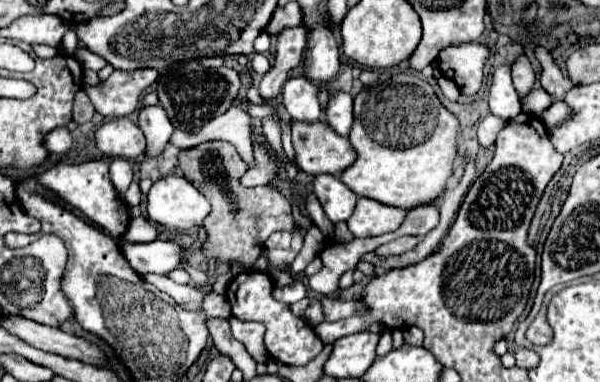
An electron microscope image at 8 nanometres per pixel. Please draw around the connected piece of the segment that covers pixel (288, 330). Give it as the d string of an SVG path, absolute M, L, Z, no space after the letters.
M254 270L254 272L238 274L228 284L228 302L232 306L232 314L238 320L260 320L262 324L266 324L264 346L274 360L280 360L282 364L288 364L288 366L306 366L312 358L320 354L324 344L318 340L316 332L308 326L304 318L296 318L288 304L274 300L272 290L274 290L272 276L266 272Z

